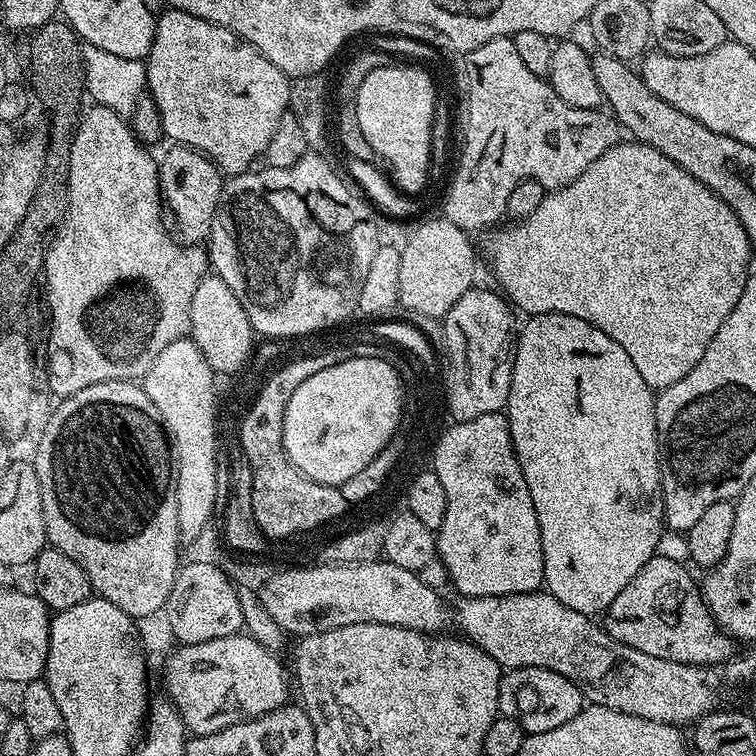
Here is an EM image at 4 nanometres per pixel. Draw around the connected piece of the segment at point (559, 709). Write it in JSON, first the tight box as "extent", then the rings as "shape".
{"extent":[498,668,586,734],"shape":[[[545,668],[507,669],[500,678],[498,702],[499,715],[514,718],[528,734],[542,734],[562,726],[562,722],[570,722],[586,704],[583,694],[570,678],[562,678],[562,674]]]}

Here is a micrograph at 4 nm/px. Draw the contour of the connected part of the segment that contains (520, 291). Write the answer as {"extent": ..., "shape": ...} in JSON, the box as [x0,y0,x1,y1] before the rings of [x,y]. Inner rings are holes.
{"extent":[484,142,754,390],"shape":[[[618,142],[602,158],[590,162],[590,166],[574,182],[557,187],[557,192],[549,191],[538,202],[538,210],[534,210],[529,216],[517,219],[515,222],[505,223],[495,230],[487,233],[488,241],[484,244],[484,252],[488,255],[490,263],[496,267],[496,280],[499,291],[517,309],[528,312],[529,317],[541,316],[557,312],[558,314],[570,314],[574,318],[582,318],[582,322],[590,322],[590,326],[598,326],[602,334],[614,338],[622,350],[626,350],[630,362],[634,362],[634,367],[638,374],[642,374],[642,379],[653,388],[653,390],[663,390],[674,386],[678,378],[686,378],[694,366],[698,366],[702,354],[706,354],[706,346],[714,342],[714,334],[718,334],[718,326],[726,322],[730,310],[742,298],[742,290],[748,281],[748,274],[754,249],[750,246],[750,238],[738,222],[738,214],[730,210],[718,194],[714,194],[698,178],[686,174],[678,162],[672,162],[658,150],[639,142]]]}

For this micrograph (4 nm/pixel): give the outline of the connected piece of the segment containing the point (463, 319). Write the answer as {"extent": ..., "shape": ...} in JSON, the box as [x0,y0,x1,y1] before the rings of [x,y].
{"extent":[442,286,518,421],"shape":[[[473,286],[442,317],[442,355],[448,359],[447,415],[453,421],[494,414],[507,405],[518,339],[517,329],[512,329],[512,312],[513,305],[499,291]]]}

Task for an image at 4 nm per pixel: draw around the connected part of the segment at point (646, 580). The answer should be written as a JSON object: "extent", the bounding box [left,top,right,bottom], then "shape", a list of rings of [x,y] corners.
{"extent":[602,555,734,664],"shape":[[[660,555],[650,558],[630,582],[626,582],[622,594],[610,602],[608,611],[603,613],[602,627],[618,642],[626,646],[634,646],[634,650],[642,650],[642,654],[650,654],[654,658],[666,658],[666,662],[679,664],[723,664],[734,655],[734,641],[716,624],[712,611],[704,601],[704,593],[698,580],[695,580],[688,568],[678,562],[670,561]]]}

